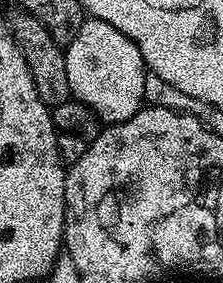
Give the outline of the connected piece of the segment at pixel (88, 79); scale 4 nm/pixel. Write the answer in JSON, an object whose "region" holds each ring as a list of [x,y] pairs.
{"region":[[[85,18],[74,41],[66,45],[64,55],[71,98],[85,103],[105,124],[126,121],[145,106],[144,58],[138,45],[134,45],[126,33],[114,29],[114,25],[106,25],[101,19]]]}

